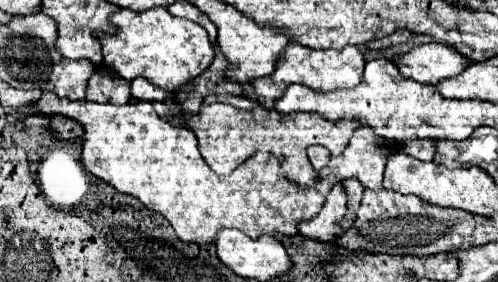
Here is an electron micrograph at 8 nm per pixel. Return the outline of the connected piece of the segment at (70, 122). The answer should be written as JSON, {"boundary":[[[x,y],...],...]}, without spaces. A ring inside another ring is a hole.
{"boundary":[[[53,115],[51,117],[51,129],[57,131],[57,135],[65,137],[65,139],[81,137],[83,135],[81,125],[75,119],[69,119],[69,117],[63,117],[63,115]],[[53,125],[55,125],[55,129],[53,129]]]}

